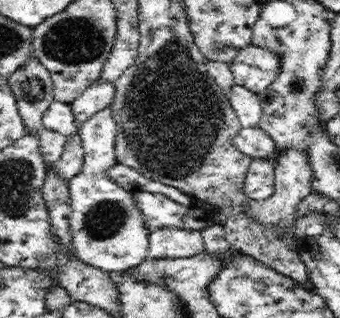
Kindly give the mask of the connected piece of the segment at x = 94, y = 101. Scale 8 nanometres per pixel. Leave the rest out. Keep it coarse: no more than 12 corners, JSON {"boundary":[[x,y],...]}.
{"boundary":[[97,80],[70,104],[76,125],[111,105],[113,84]]}

